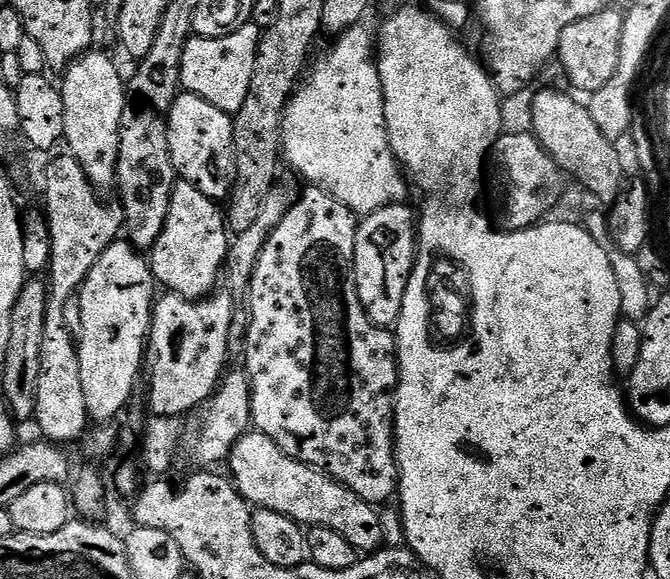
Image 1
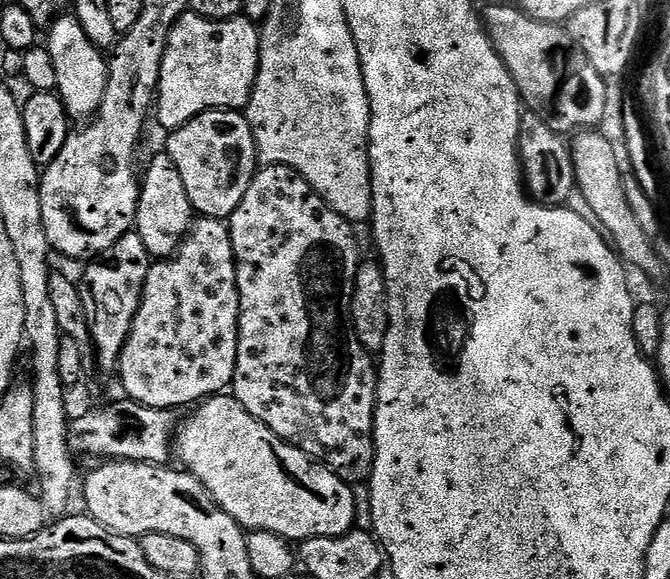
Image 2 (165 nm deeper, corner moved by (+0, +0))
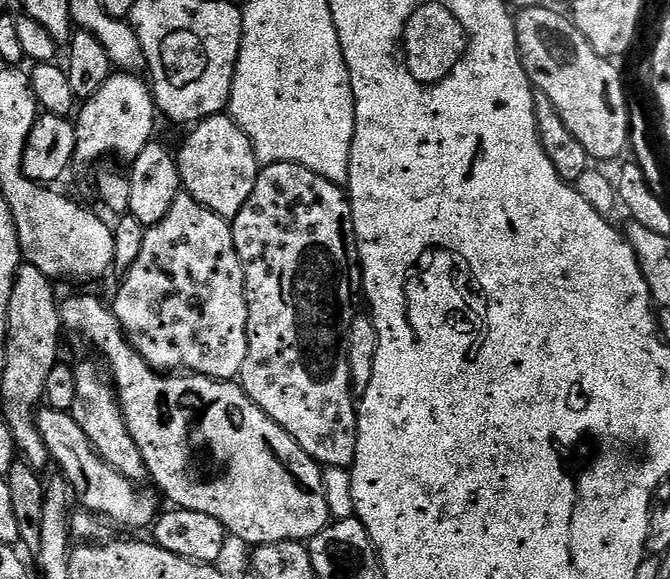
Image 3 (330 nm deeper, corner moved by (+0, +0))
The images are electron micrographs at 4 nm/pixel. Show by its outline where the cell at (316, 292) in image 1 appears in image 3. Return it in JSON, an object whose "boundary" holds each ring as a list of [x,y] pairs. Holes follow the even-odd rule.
{"boundary":[[[282,162],[281,164],[263,165],[254,182],[254,194],[246,198],[246,206],[238,210],[238,214],[230,221],[232,237],[234,238],[234,250],[238,250],[238,258],[242,262],[244,271],[244,293],[248,303],[248,345],[246,346],[246,362],[242,362],[242,370],[238,377],[238,383],[244,389],[246,395],[310,458],[321,466],[330,468],[348,468],[356,457],[356,414],[358,411],[357,401],[352,391],[352,379],[350,378],[350,362],[348,361],[348,337],[346,335],[352,317],[357,315],[356,296],[352,293],[352,280],[359,281],[360,256],[356,252],[356,231],[352,221],[352,203],[348,201],[348,193],[343,187],[326,178],[322,174],[314,174],[301,164]]]}

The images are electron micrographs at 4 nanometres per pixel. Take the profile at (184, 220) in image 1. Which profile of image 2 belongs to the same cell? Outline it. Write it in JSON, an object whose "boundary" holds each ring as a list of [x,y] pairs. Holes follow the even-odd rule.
{"boundary":[[[166,154],[151,157],[148,169],[143,169],[139,181],[140,197],[137,200],[137,214],[134,230],[142,238],[149,256],[156,260],[166,260],[176,253],[185,236],[192,230],[194,213],[192,203],[186,194],[186,186],[182,183],[182,174],[178,174],[178,166],[174,166],[174,158]]]}

